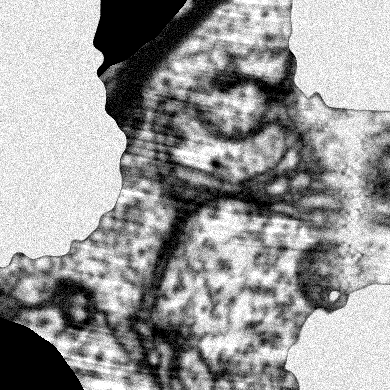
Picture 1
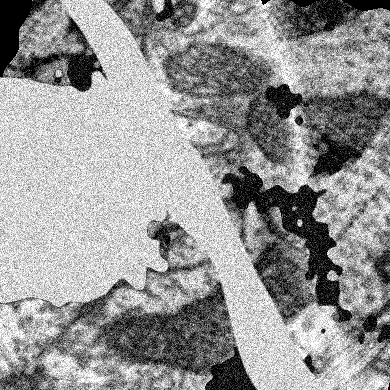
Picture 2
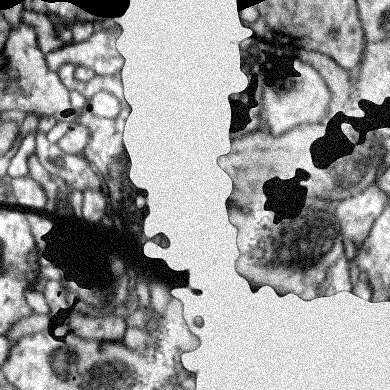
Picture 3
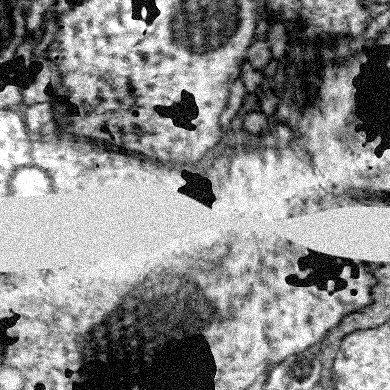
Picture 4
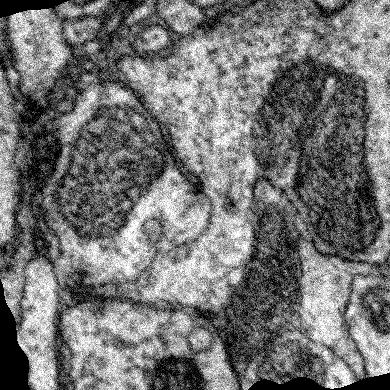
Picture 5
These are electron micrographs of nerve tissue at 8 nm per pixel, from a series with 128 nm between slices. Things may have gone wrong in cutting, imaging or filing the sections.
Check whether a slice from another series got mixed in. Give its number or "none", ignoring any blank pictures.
3

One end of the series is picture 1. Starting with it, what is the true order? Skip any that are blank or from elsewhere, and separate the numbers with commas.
1, 4, 2, 5

